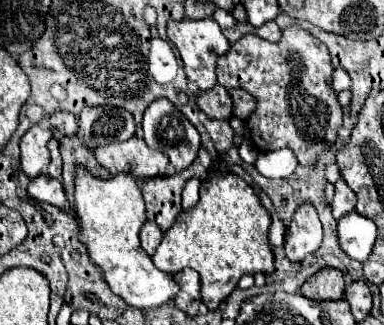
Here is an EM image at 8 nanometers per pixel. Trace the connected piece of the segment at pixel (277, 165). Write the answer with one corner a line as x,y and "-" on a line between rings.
287,148
275,150
275,152
263,152
263,154
257,156
257,162
255,162
257,172
265,178
291,176
297,166
299,166
299,162
297,162
295,154

